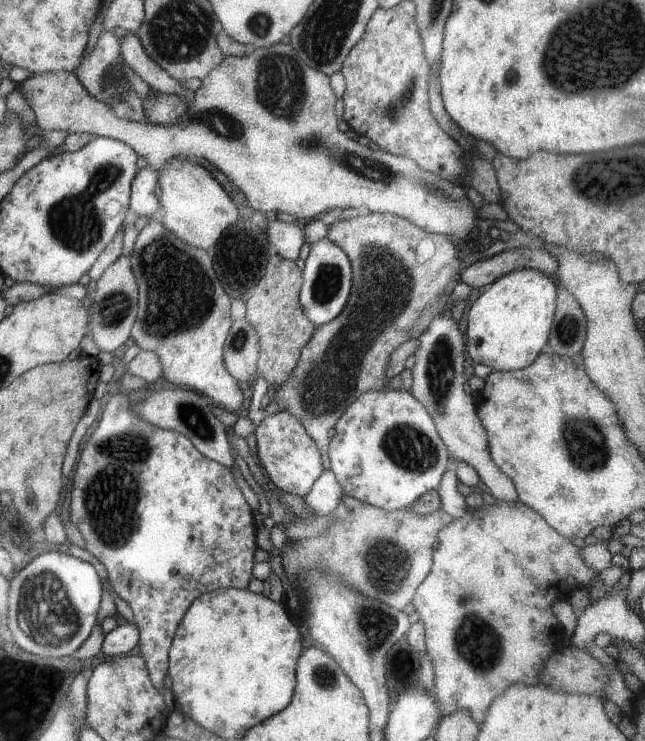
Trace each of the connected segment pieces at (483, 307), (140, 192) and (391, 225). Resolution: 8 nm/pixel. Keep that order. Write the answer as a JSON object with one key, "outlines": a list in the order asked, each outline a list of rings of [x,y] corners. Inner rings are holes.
{"outlines":[[[[536,269],[515,270],[495,280],[468,312],[465,350],[475,364],[491,366],[494,371],[530,366],[547,348],[559,287],[553,276]]],[[[150,165],[138,169],[131,184],[130,206],[140,217],[159,217],[161,206],[154,188],[159,182],[159,174]]],[[[364,211],[349,220],[341,219],[329,226],[327,237],[350,259],[353,276],[351,293],[336,318],[315,328],[312,338],[301,350],[290,378],[276,388],[275,396],[282,409],[292,413],[314,439],[320,449],[325,470],[331,469],[328,454],[331,438],[328,430],[365,392],[388,388],[385,372],[391,355],[401,344],[411,339],[410,330],[417,323],[420,312],[440,295],[450,294],[453,285],[457,281],[461,282],[458,279],[462,263],[458,257],[461,246],[455,246],[446,235],[429,233],[413,222],[390,213]]]]}

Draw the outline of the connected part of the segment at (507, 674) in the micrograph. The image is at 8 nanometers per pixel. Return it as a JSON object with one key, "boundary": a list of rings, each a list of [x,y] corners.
{"boundary":[[[496,501],[495,504],[484,504],[479,509],[468,509],[460,518],[454,519],[446,528],[438,533],[437,541],[434,543],[433,565],[430,574],[422,581],[416,589],[412,604],[415,608],[416,618],[424,623],[425,641],[429,658],[433,660],[435,679],[433,692],[439,704],[443,716],[449,715],[458,709],[466,709],[471,712],[472,718],[481,725],[486,718],[492,701],[502,694],[508,687],[522,683],[532,685],[537,682],[539,672],[543,664],[554,654],[556,642],[558,642],[559,620],[552,610],[554,599],[568,598],[571,591],[580,587],[591,585],[592,579],[597,573],[580,558],[578,547],[572,540],[558,534],[535,510],[526,506],[522,501]]]}

